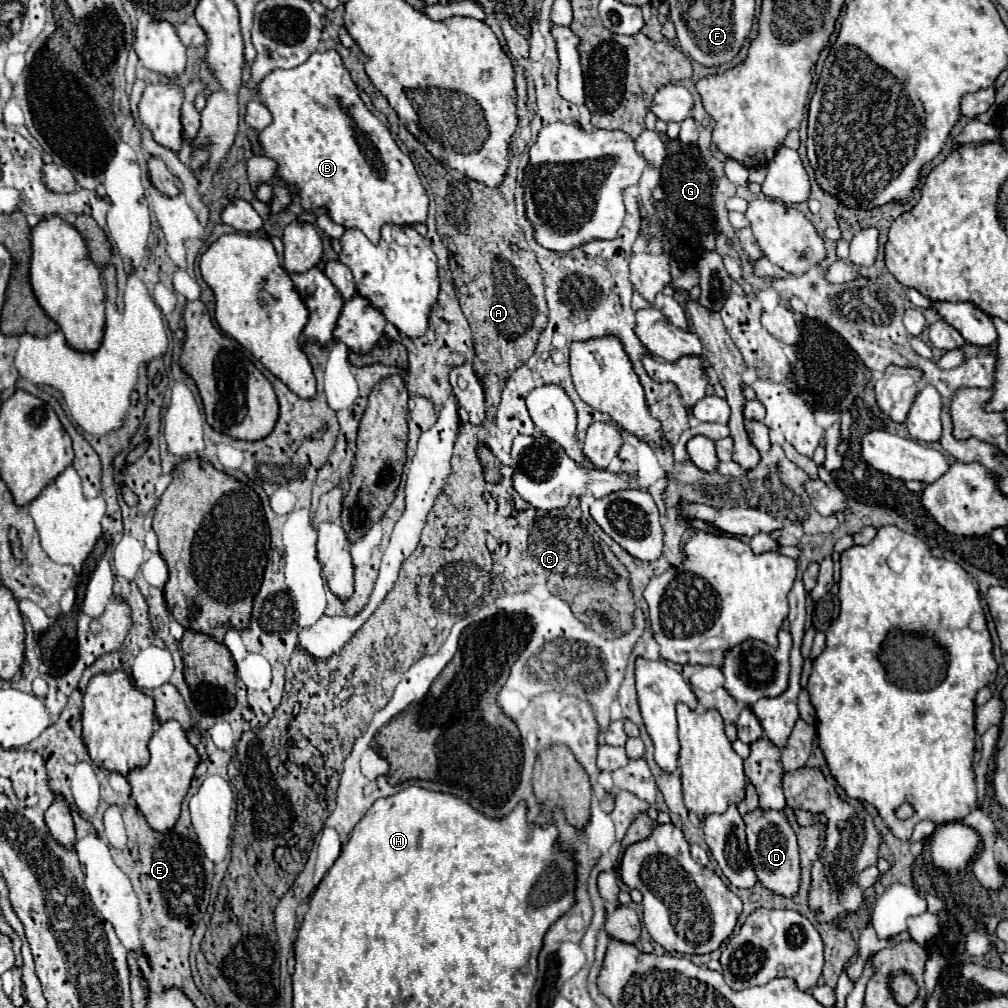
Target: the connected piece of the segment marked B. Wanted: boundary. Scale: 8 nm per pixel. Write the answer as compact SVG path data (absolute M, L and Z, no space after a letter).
M335 50L315 52L297 68L269 72L257 94L273 114L273 122L259 132L263 156L277 162L277 176L297 190L303 210L327 208L335 224L361 230L373 244L385 224L427 222L429 198L411 158L363 104Z

